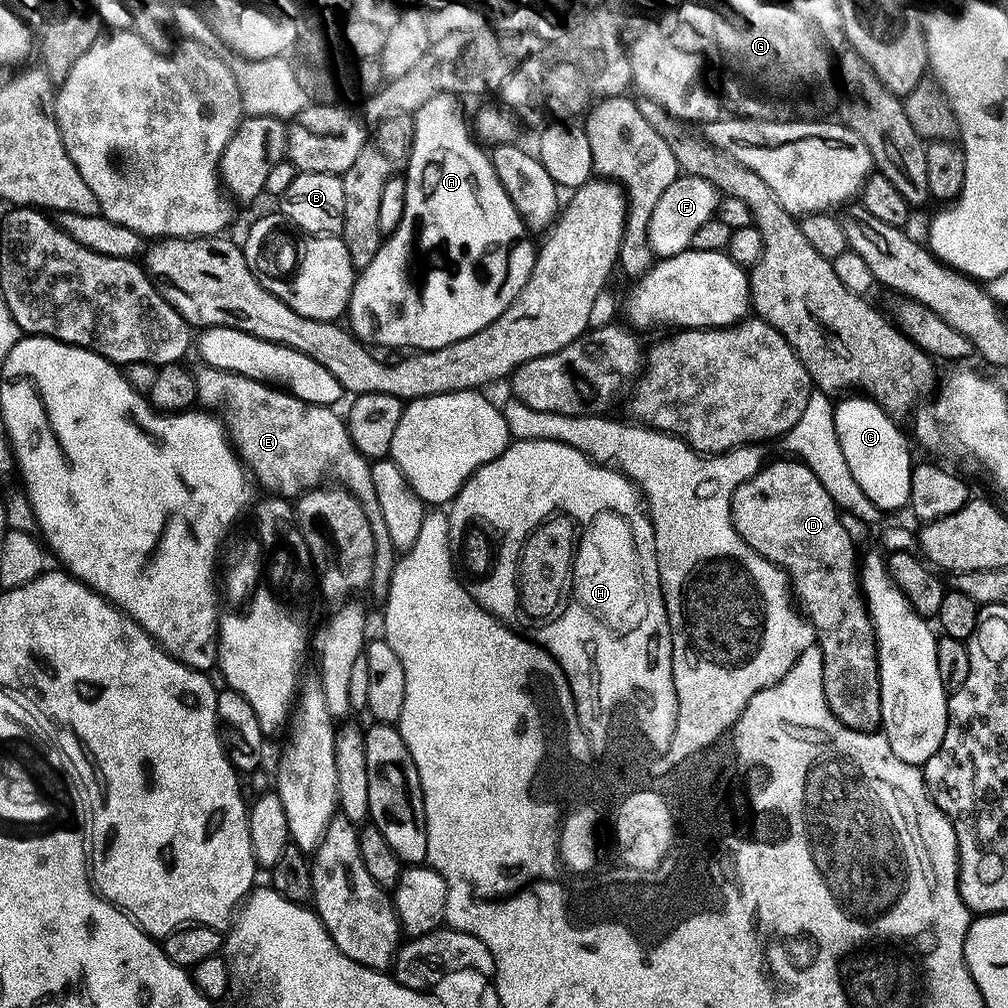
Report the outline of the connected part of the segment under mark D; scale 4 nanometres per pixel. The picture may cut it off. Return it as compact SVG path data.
M785 458L781 464L772 464L755 473L752 479L739 485L731 493L732 498L732 527L738 530L738 534L757 552L762 558L766 558L772 564L777 564L783 572L788 573L788 579L792 585L795 599L798 601L798 608L801 613L816 627L816 644L824 655L824 689L826 690L826 702L830 710L838 718L840 724L844 724L855 732L879 733L882 728L882 690L880 689L880 651L876 645L876 628L872 625L872 615L868 612L868 601L864 599L862 585L857 576L858 556L856 560L856 544L848 533L846 525L840 521L842 512L831 500L830 494L826 492L825 486L815 477L815 474L803 462L793 462Z

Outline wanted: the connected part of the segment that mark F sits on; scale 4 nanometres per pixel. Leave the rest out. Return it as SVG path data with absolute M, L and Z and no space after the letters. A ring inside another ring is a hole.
M681 175L670 190L665 192L650 220L648 238L653 255L660 260L669 260L678 254L689 251L695 245L692 243L695 242L696 235L715 216L717 219L721 208L722 196L716 191L714 185L697 176Z

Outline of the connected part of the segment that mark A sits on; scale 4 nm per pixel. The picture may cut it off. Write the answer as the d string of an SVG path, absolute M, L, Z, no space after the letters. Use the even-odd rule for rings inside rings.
M458 95L436 96L433 101L427 102L426 106L422 106L414 115L416 133L414 134L412 157L410 157L406 169L406 208L402 214L402 220L398 230L394 230L380 245L374 262L370 263L368 269L359 273L348 303L346 320L349 320L347 323L350 325L350 331L365 346L377 344L380 348L408 348L404 350L432 352L448 347L452 343L462 342L463 339L486 330L491 323L506 313L506 310L522 294L522 290L536 266L538 244L531 240L533 237L530 235L528 225L518 214L510 194L506 194L506 186L502 186L502 182L498 178L491 155L477 143L470 133L470 124L468 120L464 121L464 108L460 103L462 100Z

